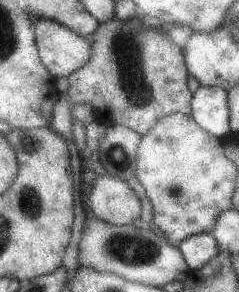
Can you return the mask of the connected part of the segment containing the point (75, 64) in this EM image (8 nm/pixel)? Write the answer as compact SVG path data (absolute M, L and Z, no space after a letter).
M38 17L34 29L40 61L56 80L63 76L68 78L91 61L92 43L67 26Z

